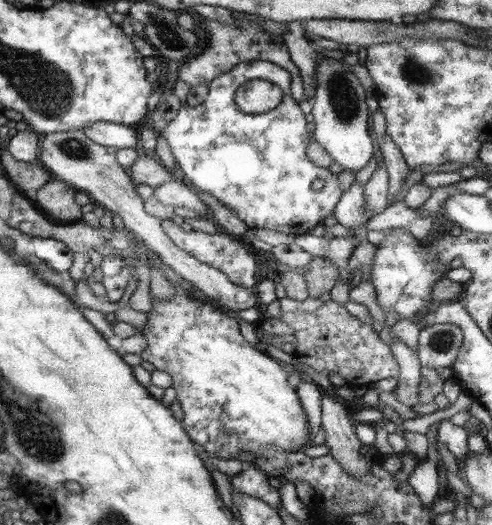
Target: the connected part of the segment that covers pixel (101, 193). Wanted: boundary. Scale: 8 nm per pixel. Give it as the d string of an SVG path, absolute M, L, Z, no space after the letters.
M82 130L54 132L40 135L38 163L49 171L53 177L69 183L77 192L89 195L92 203L121 216L124 226L143 242L146 247L158 254L166 267L172 268L179 276L191 282L196 292L213 301L217 306L229 312L259 308L256 290L233 284L225 273L199 261L191 254L181 250L169 238L161 227L161 219L149 214L144 209L144 200L137 193L137 187L128 169L119 165L115 154L109 154L107 147L87 138Z

